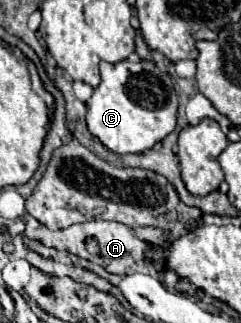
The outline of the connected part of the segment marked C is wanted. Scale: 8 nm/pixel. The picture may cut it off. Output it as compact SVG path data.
M100 61L102 81L94 89L86 113L88 131L112 153L128 155L142 153L160 143L176 127L178 95L166 71L160 71L152 61L120 63Z

